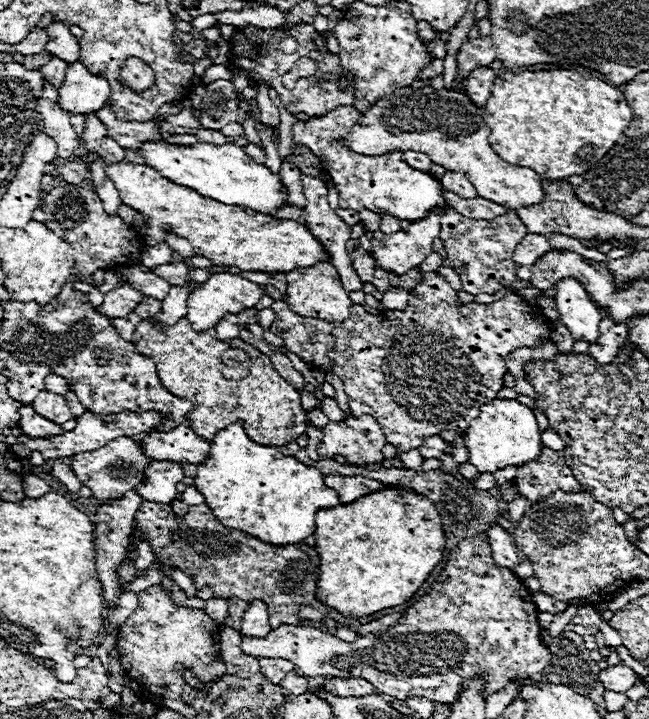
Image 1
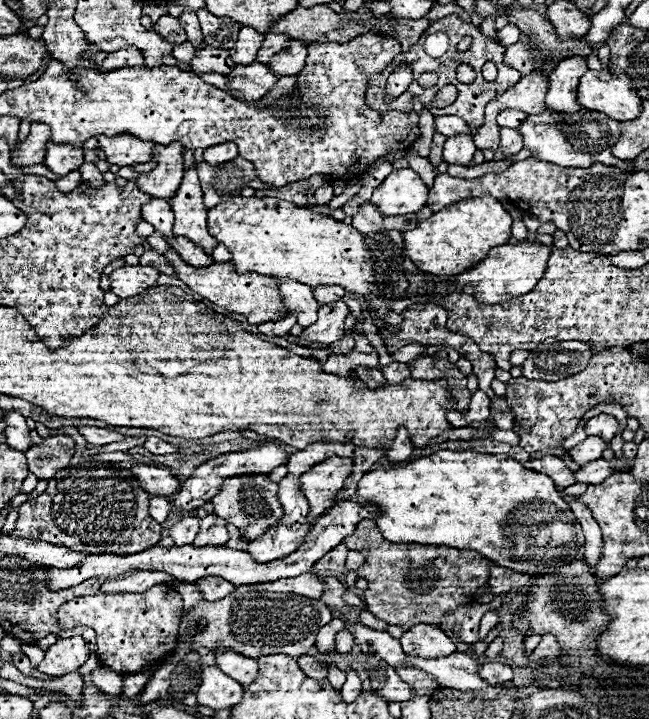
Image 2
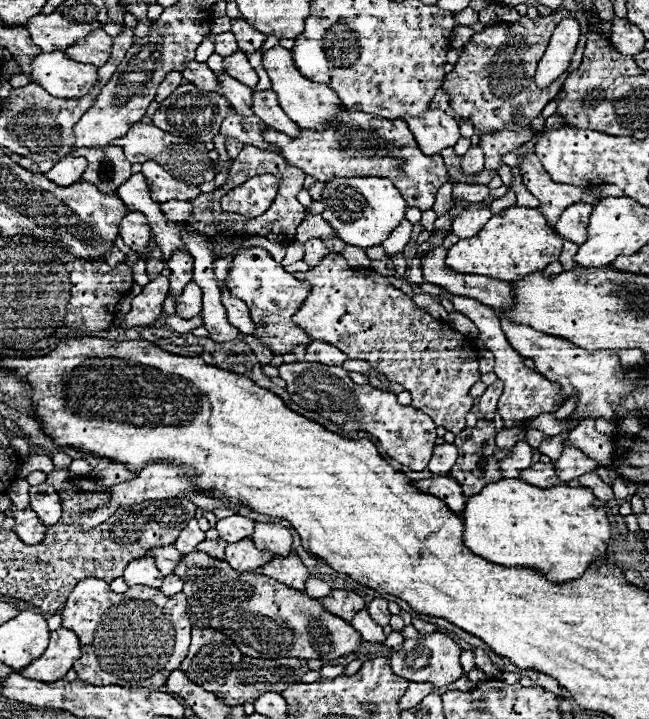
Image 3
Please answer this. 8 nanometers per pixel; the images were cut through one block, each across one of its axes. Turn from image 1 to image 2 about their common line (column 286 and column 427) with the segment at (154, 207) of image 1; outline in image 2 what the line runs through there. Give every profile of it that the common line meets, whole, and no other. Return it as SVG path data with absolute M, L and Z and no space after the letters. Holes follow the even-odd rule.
M468 198L434 212L428 220L418 222L418 228L404 234L404 246L418 270L438 276L458 276L482 262L492 248L504 246L510 238L510 226L512 218L496 198Z

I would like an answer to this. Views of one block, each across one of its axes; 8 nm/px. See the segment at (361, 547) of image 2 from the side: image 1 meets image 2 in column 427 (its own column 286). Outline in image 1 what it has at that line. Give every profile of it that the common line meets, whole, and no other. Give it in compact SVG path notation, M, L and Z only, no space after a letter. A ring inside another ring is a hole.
M142 502L140 510L136 514L136 524L148 536L150 546L154 548L154 554L158 558L170 558L170 562L176 568L194 576L194 584L198 590L204 586L210 586L214 590L214 596L222 598L222 600L238 598L244 602L252 602L252 598L260 598L260 602L264 602L268 606L272 628L278 628L282 624L300 624L300 616L298 616L300 606L310 606L310 602L316 598L320 556L314 546L306 546L302 542L288 544L288 546L272 546L246 532L230 530L224 524L220 524L220 520L212 514L212 510L206 504L190 506L190 512L186 516L176 518L176 514L172 514L170 506L164 506L158 502Z

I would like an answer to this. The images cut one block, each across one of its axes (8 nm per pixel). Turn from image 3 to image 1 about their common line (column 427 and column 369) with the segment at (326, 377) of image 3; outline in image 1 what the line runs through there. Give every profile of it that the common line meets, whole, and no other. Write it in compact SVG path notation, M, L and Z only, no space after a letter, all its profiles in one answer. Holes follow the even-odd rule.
M348 414L346 420L342 420L342 422L328 422L320 430L324 432L324 438L318 444L318 448L316 448L320 458L334 460L334 456L340 454L340 456L346 458L348 466L362 466L362 464L368 464L370 468L382 466L382 462L384 462L382 448L386 446L386 436L380 430L380 424L370 414L362 414L360 418Z

